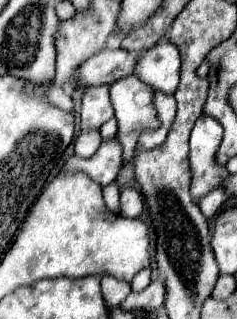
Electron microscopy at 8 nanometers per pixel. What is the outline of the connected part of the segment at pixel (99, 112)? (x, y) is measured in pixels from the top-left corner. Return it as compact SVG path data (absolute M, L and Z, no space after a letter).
M108 85L86 87L82 97L82 127L100 129L102 123L114 117L114 109L108 95Z

